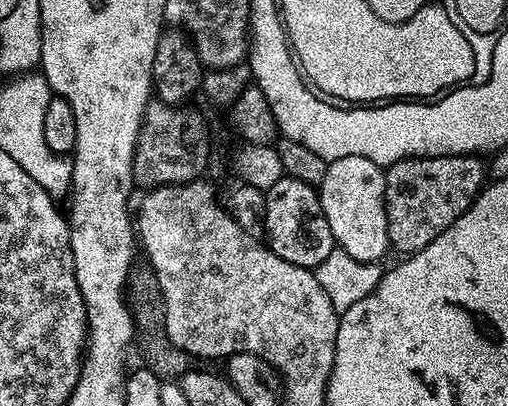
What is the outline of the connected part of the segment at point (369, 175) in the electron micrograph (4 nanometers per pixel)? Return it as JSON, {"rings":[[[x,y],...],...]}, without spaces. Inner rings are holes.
{"rings":[[[358,155],[335,159],[330,161],[327,174],[317,189],[334,243],[357,261],[382,261],[391,246],[386,216],[384,167]]]}

